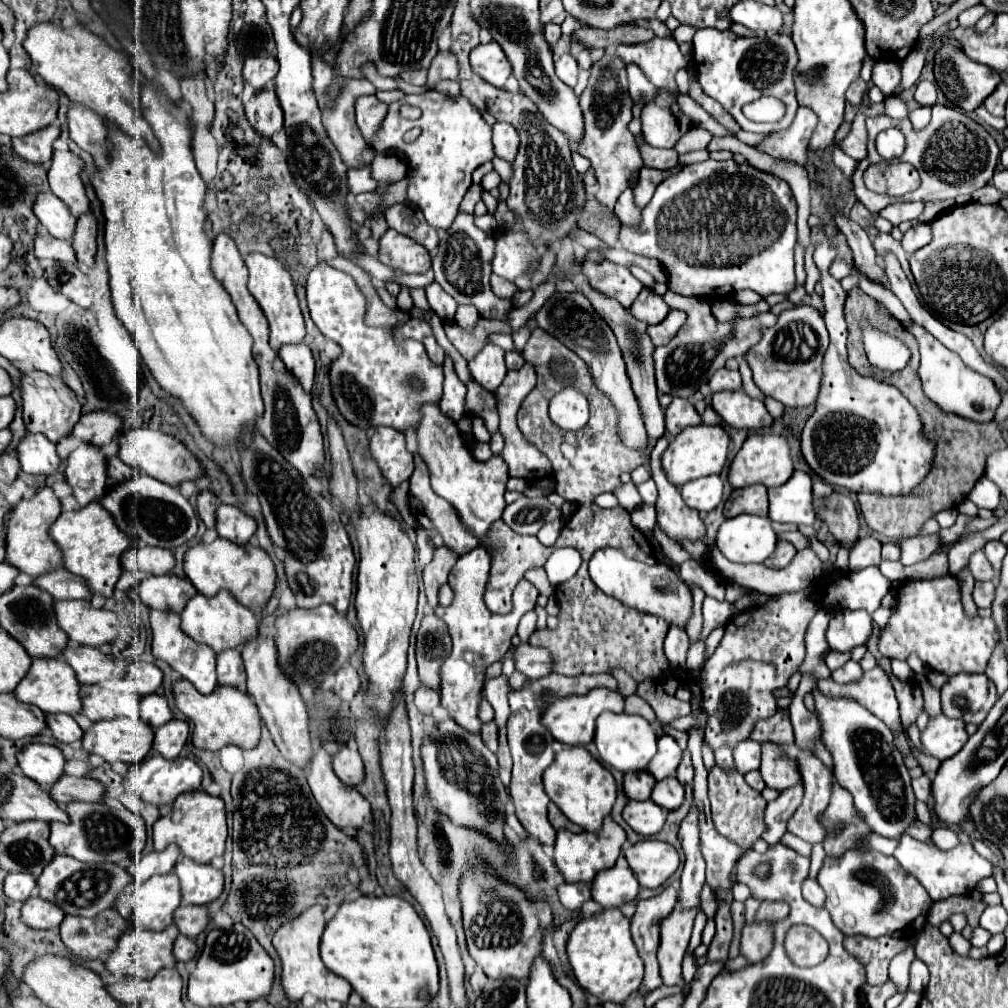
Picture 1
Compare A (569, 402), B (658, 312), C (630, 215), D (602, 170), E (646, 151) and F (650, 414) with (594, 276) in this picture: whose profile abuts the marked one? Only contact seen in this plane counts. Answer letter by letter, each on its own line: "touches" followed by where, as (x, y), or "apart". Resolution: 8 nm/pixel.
A: apart
B: touches (636, 297)
C: apart
D: apart
E: apart
F: touches (607, 295)

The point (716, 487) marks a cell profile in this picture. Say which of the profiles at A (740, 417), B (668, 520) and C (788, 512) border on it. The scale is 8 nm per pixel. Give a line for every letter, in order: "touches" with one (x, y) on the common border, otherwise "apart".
A: apart
B: touches (686, 503)
C: apart

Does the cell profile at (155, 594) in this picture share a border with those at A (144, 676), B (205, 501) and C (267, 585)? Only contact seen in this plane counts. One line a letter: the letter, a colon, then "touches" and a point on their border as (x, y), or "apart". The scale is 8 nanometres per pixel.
A: apart
B: apart
C: touches (192, 583)

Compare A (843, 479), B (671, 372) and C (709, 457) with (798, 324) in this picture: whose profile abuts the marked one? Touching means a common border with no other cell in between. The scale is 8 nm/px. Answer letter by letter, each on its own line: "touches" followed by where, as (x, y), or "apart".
A: touches (824, 354)
B: touches (760, 336)
C: apart

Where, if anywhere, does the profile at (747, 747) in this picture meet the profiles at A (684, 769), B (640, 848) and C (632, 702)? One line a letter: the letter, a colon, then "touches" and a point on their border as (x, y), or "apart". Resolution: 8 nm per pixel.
A: apart
B: apart
C: apart

